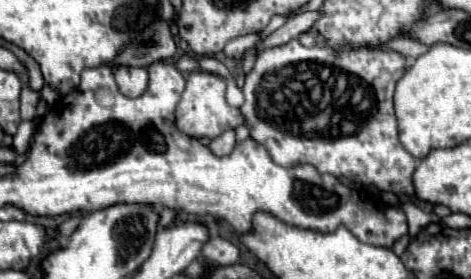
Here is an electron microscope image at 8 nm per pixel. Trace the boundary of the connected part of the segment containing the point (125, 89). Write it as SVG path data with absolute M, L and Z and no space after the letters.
M117 65L113 69L119 91L127 97L139 97L147 89L147 69L145 67L127 67Z

